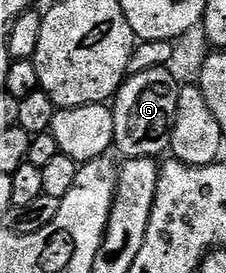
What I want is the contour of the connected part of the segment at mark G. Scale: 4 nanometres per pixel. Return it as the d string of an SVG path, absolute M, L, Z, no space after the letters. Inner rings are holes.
M168 68L151 70L150 72L138 72L124 79L123 86L114 95L114 105L112 115L114 116L114 136L116 137L114 146L118 151L124 153L125 159L129 158L154 158L159 159L160 154L167 155L172 145L174 136L174 120L178 116L178 96L180 86L173 71Z

